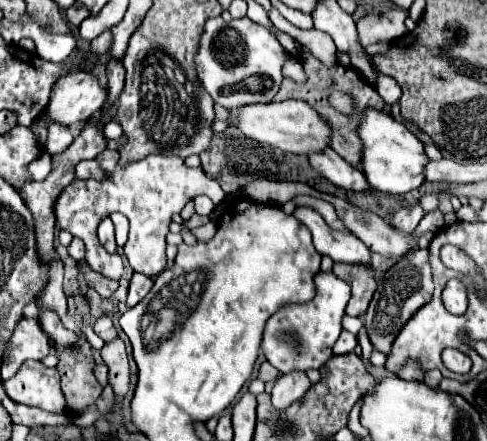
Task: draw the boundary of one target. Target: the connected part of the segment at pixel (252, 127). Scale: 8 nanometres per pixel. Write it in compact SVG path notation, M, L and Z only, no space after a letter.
M284 100L284 102L258 102L230 110L232 126L238 128L246 138L252 138L260 144L270 144L284 152L308 154L322 150L330 144L330 128L326 122L302 100Z

